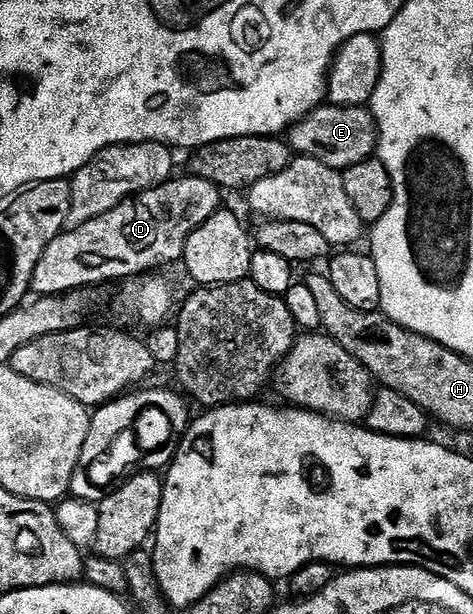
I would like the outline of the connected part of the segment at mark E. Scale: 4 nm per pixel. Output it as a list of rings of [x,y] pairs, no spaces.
[[[324,103],[291,126],[285,140],[296,154],[312,157],[327,167],[345,171],[357,163],[372,160],[379,143],[379,131],[370,108]]]

